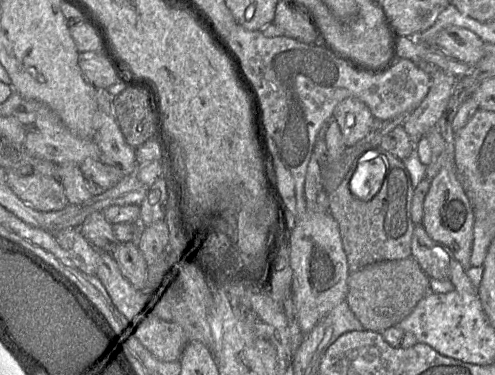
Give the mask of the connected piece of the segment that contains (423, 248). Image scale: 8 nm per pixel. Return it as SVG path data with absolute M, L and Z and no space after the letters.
M422 224L415 225L412 235L411 256L416 259L429 278L449 279L450 260L453 255L450 249L445 247L443 244L432 240Z

